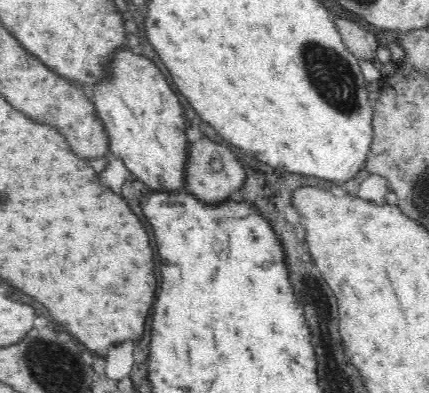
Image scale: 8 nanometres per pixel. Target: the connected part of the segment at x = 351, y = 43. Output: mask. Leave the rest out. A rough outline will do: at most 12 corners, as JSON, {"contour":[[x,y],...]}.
{"contour":[[333,16],[347,50],[358,60],[377,59],[378,37],[359,22]]}

